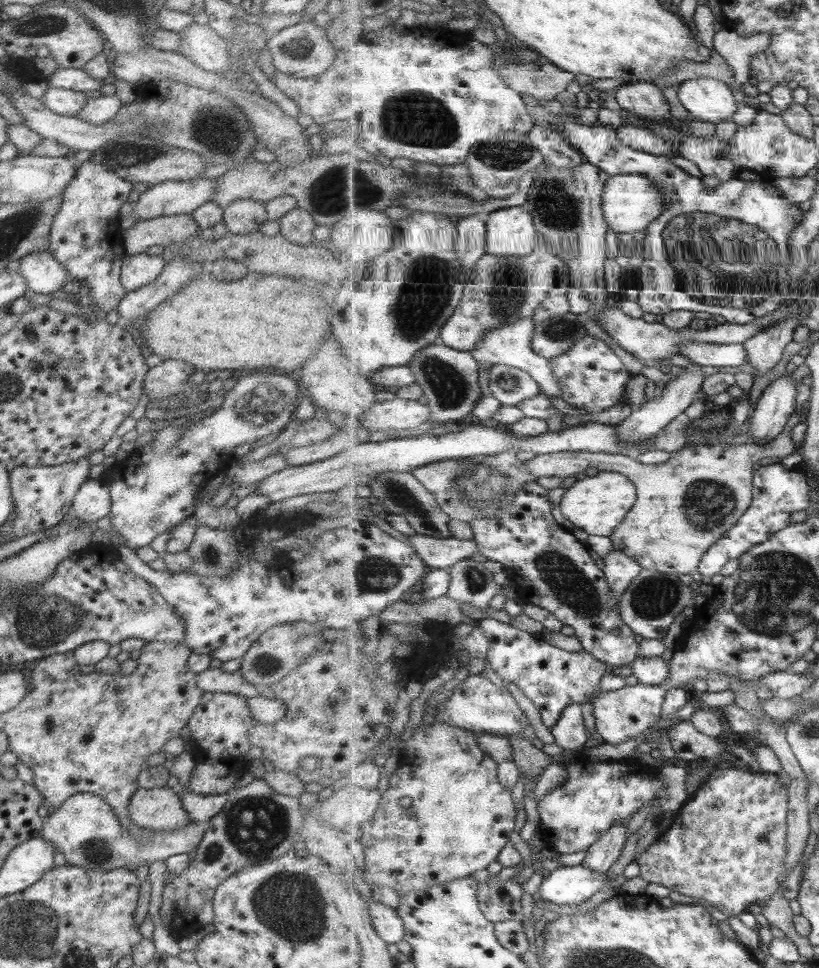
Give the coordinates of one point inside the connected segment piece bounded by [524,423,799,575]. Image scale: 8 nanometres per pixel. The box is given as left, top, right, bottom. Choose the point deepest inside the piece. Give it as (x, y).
(684, 506)

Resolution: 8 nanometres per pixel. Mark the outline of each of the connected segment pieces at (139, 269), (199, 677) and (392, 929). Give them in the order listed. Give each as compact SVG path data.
M146 252L136 255L126 254L120 266L120 285L126 292L133 292L146 286L162 272L164 264L160 255L151 256Z
M207 668L196 675L196 688L203 694L221 693L237 694L243 698L261 696L257 688L245 682L241 671L236 670L229 674L220 668Z
M371 898L369 912L379 936L388 943L396 945L404 939L404 920L398 913L398 909L379 904L375 898Z

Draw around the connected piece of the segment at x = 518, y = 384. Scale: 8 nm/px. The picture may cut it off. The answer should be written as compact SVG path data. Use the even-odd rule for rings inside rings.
M505 364L489 368L489 390L502 405L517 405L543 392L540 384L525 370Z

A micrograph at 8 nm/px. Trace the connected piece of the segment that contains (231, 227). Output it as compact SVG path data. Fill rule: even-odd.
M235 200L223 209L223 225L233 234L257 232L265 220L264 204L253 200Z

